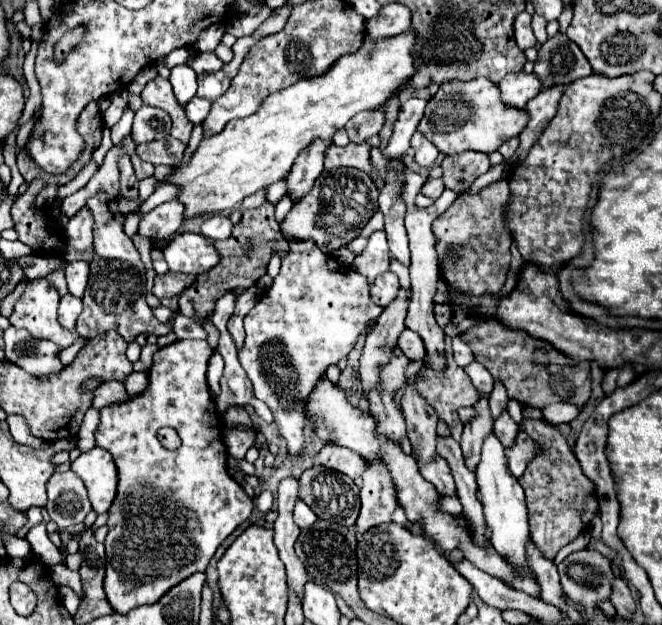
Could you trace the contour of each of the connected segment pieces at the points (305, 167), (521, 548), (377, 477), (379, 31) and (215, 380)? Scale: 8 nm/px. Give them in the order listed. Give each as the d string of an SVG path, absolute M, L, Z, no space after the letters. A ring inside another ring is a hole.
M315 139L311 147L303 149L301 155L295 159L289 179L287 179L287 191L291 193L293 201L299 199L303 193L307 193L313 187L315 179L323 171L323 159L329 147L331 147L331 141Z
M491 433L483 439L481 463L477 467L477 485L479 485L479 497L481 497L481 503L483 503L487 527L491 527L493 547L505 559L511 559L511 563L515 563L523 571L531 573L531 569L527 567L527 559L525 559L525 543L531 539L531 531L529 531L529 523L527 523L525 495L523 495L523 489L517 483L517 477L511 475L511 471L507 467L505 449L499 443L495 433Z
M377 463L373 469L367 469L361 479L361 513L355 523L357 533L365 533L375 525L389 523L393 511L397 509L395 487L391 487L391 477L383 465Z
M391 3L379 9L377 17L369 19L367 23L367 37L369 39L383 39L383 37L393 37L411 27L411 11L399 3Z
M215 351L211 361L209 361L209 371L207 371L207 381L209 381L209 387L215 395L219 395L219 379L223 375L223 357Z

